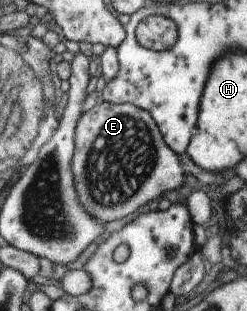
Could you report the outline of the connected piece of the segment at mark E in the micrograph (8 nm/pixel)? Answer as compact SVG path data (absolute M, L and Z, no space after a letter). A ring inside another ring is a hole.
M98 100L77 127L73 172L81 202L103 224L130 215L144 203L184 185L177 155L164 143L149 112L135 105Z

